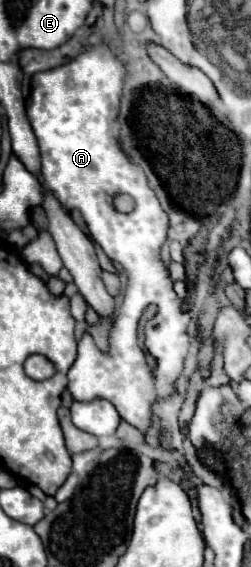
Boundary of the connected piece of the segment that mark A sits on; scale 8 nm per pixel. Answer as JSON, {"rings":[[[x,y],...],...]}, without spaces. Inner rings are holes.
{"rings":[[[95,46],[71,60],[67,66],[33,76],[27,118],[41,152],[43,186],[51,188],[67,210],[77,208],[83,214],[93,242],[97,242],[109,258],[117,260],[129,276],[129,286],[123,292],[123,304],[113,316],[109,352],[101,354],[93,338],[83,334],[79,340],[77,360],[67,372],[69,392],[81,402],[89,402],[93,398],[109,400],[123,420],[145,432],[151,424],[151,402],[159,396],[171,396],[171,384],[179,372],[167,376],[167,372],[157,374],[149,368],[137,339],[139,318],[149,304],[167,308],[177,296],[173,292],[169,272],[159,260],[161,244],[167,238],[167,214],[161,210],[159,200],[147,186],[143,170],[123,154],[117,140],[123,76],[123,62],[119,62],[107,46]],[[115,194],[133,196],[135,210],[129,214],[117,212],[111,202]]]}

